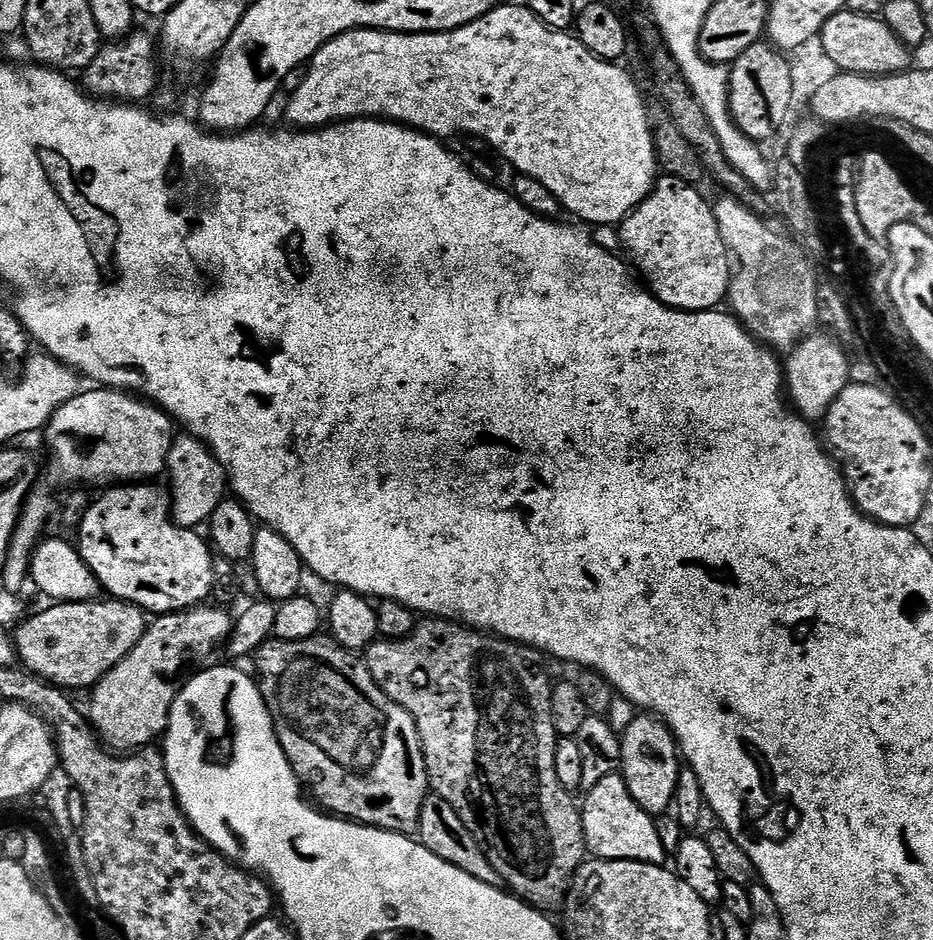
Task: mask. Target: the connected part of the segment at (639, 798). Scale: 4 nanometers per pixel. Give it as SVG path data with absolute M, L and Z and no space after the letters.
M637 714L634 722L626 726L621 735L622 762L619 775L623 776L630 790L630 798L642 806L649 816L657 818L667 813L676 803L676 791L680 781L682 753L676 735L659 716Z

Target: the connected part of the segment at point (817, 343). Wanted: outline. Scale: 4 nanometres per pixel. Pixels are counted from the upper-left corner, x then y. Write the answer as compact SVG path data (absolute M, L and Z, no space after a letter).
M809 334L791 349L789 360L786 360L786 396L790 401L791 407L799 412L805 420L809 422L823 421L828 415L830 406L842 394L842 390L848 387L850 377L848 377L848 368L850 369L850 357L843 347L831 335L816 336Z

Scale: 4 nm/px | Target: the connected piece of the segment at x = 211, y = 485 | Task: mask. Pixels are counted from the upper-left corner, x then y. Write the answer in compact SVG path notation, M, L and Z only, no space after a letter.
M187 434L177 435L173 439L166 476L167 479L172 479L172 518L177 524L193 530L199 529L199 524L207 525L211 521L214 510L218 510L230 488L230 477L218 462L218 458L199 438Z

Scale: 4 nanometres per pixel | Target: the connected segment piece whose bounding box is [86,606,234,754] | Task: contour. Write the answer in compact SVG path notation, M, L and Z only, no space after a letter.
M197 606L184 612L157 615L142 634L138 646L134 646L134 650L130 650L130 654L126 654L126 658L91 689L92 701L86 707L86 715L109 749L131 754L155 745L168 731L172 704L190 673L203 665L203 660L233 634L234 616L228 613L229 609L208 607Z

